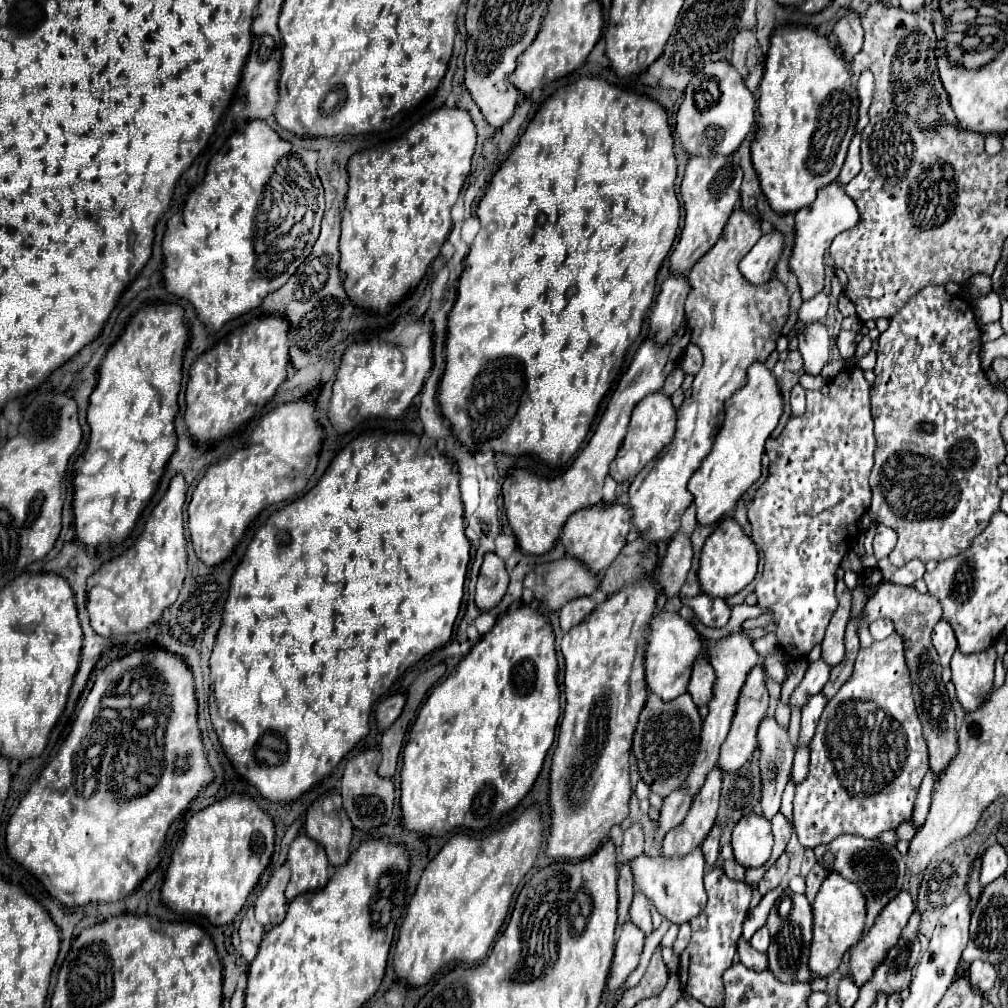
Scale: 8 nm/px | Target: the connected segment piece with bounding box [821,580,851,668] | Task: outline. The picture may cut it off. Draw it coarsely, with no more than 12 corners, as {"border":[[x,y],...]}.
{"border":[[837,580],[839,606],[827,626],[821,658],[843,660],[843,634],[851,618],[851,590]]}

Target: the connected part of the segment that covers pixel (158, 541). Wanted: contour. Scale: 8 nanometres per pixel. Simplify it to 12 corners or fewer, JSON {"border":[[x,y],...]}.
{"border":[[185,480],[87,582],[103,636],[157,624],[183,588]]}

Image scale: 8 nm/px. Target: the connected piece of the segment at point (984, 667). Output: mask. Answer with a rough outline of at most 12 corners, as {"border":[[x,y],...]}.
{"border":[[997,652],[951,658],[951,682],[965,712],[993,686]]}

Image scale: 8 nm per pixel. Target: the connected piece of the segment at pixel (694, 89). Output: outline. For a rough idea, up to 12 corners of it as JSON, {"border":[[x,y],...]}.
{"border":[[729,62],[701,68],[675,132],[685,154],[733,154],[755,98]]}

